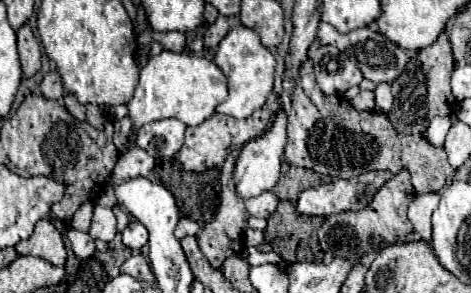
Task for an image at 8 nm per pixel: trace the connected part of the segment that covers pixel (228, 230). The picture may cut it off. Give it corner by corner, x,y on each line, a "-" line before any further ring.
235,148
223,168
221,168
221,186
223,186
223,192
221,192
221,206
219,206
219,212
217,216
213,218
213,222
205,224
203,232
197,236
197,244
201,248
201,252
205,254
205,258
211,262
213,268
221,268
221,262
223,258
227,256
233,256
237,254
239,250
243,250
243,230
247,228
247,210
245,210
245,200
235,192
235,182
233,182
233,168
235,168
235,160
239,158
239,152
241,148

